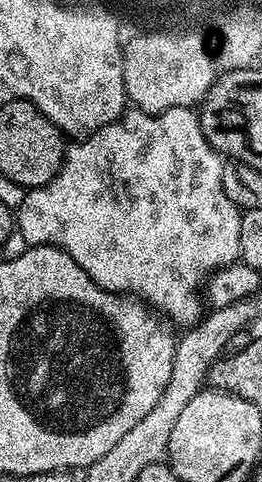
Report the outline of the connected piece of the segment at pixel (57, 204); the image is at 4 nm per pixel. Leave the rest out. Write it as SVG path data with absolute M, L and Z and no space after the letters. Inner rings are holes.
M134 107L128 108L123 116L113 123L101 127L95 133L86 134L76 145L68 144L63 154L61 171L49 183L36 189L28 189L24 201L17 208L17 232L25 237L28 246L52 245L69 255L93 283L106 293L122 293L138 297L154 312L162 315L172 326L186 331L203 320L205 316L205 301L201 296L201 286L210 278L212 273L223 269L227 265L239 261L239 236L241 210L233 203L229 203L229 195L225 195L225 187L221 187L221 171L224 158L205 139L201 131L198 112L191 107L173 107L164 113L143 113Z

